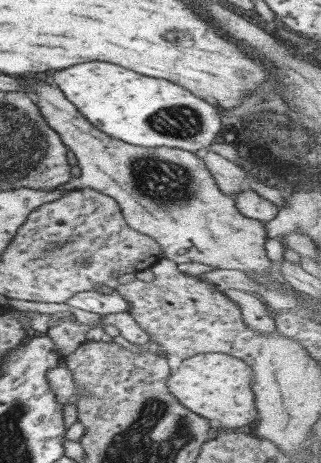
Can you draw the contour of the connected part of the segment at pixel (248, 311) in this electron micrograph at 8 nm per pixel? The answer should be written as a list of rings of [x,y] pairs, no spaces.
[[[227,289],[223,290],[222,293],[229,300],[236,302],[240,310],[241,320],[244,321],[247,328],[260,332],[260,334],[268,334],[268,332],[276,330],[274,320],[266,306],[257,298],[242,290]]]

